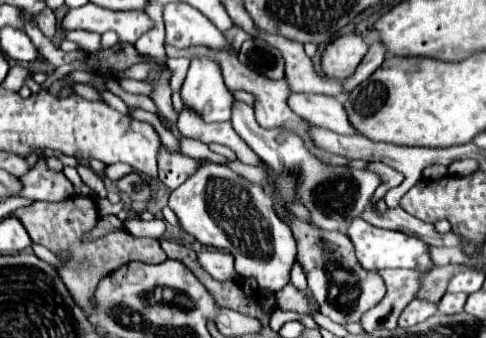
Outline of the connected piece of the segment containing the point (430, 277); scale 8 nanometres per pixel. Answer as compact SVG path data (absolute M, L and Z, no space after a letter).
M448 264L448 266L438 266L434 268L434 272L426 272L420 276L420 290L416 294L416 298L420 300L428 300L432 304L438 304L438 300L444 296L446 286L448 286L448 278L458 272L464 266L458 264Z

